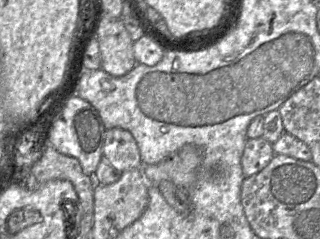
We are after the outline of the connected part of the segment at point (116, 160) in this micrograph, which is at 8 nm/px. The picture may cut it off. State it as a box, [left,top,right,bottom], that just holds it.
[102,127,141,173]

